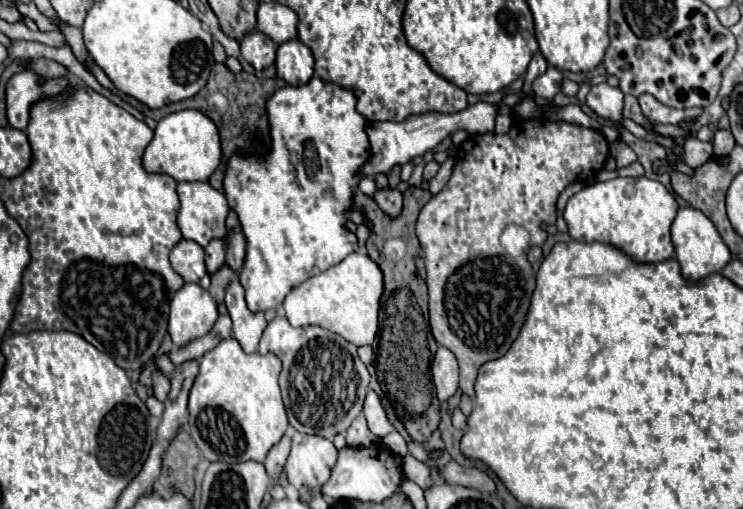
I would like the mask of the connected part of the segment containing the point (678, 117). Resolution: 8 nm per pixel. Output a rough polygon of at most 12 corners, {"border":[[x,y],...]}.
{"border":[[654,96],[638,98],[642,114],[652,124],[680,124],[702,114],[702,108],[676,110]]}

